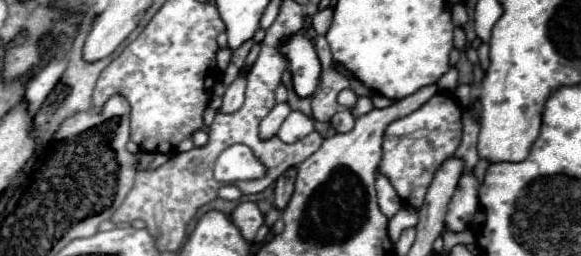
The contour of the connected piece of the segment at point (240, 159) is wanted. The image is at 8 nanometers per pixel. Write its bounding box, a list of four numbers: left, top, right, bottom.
[215,144,267,184]

